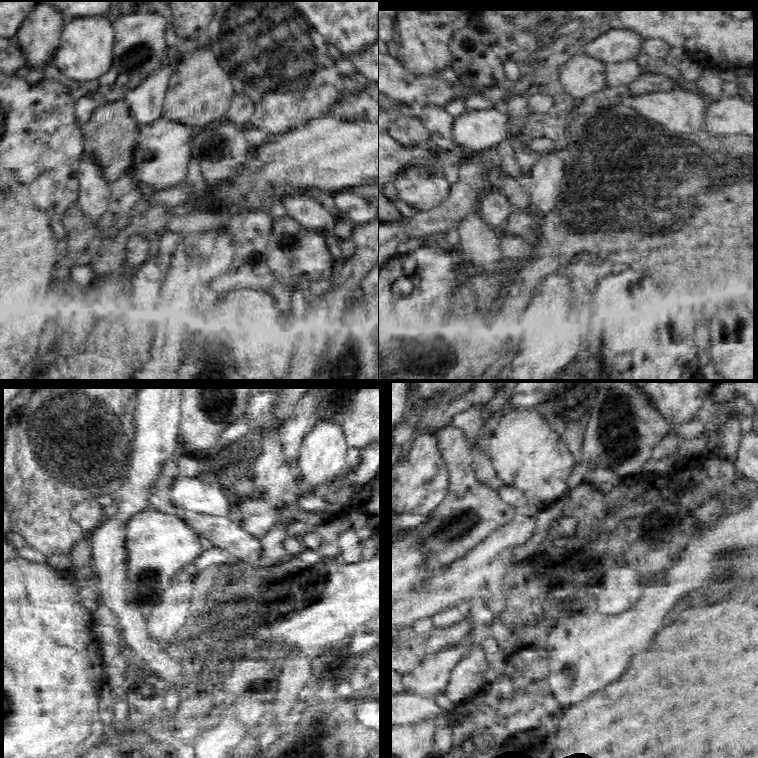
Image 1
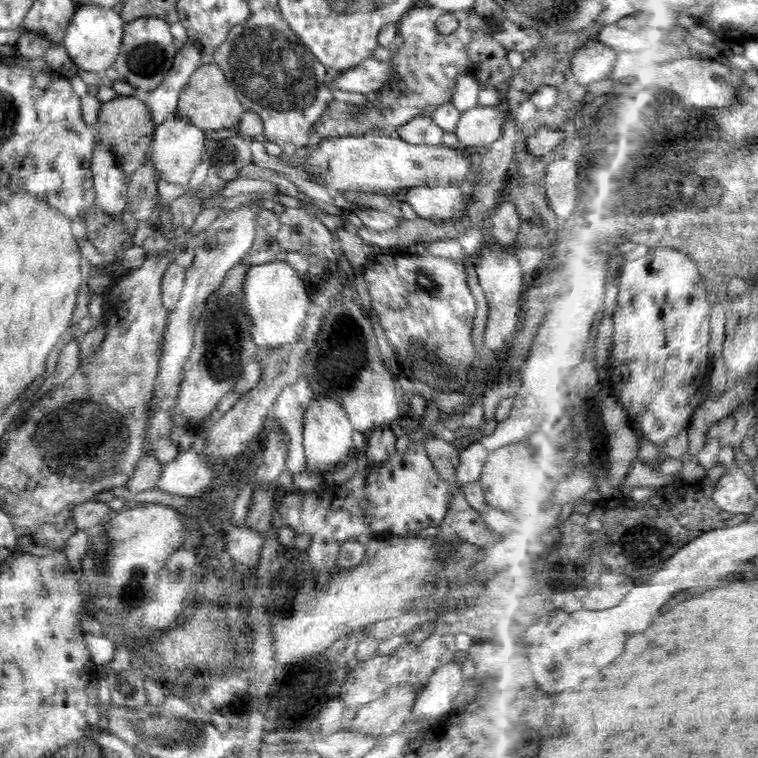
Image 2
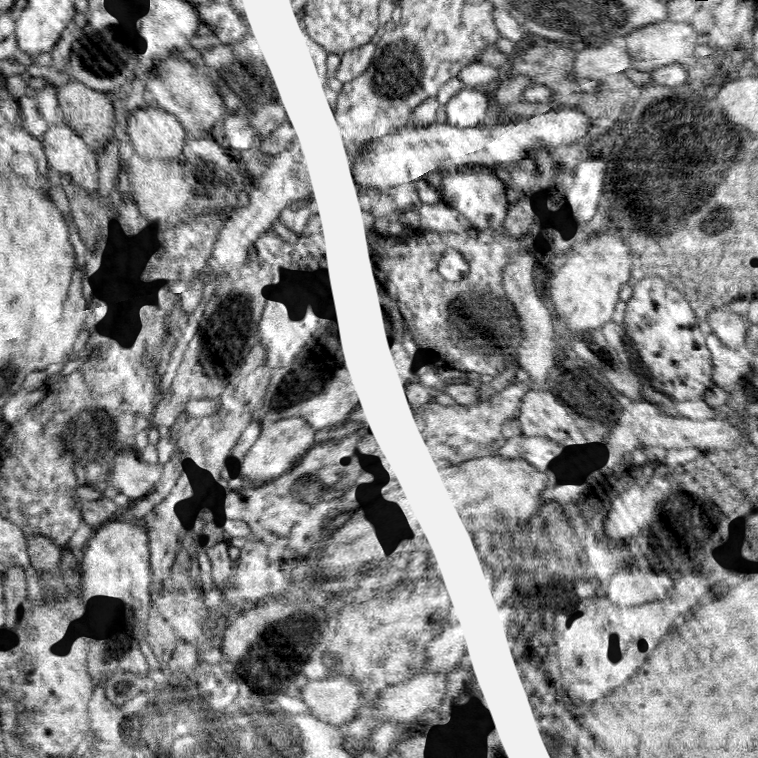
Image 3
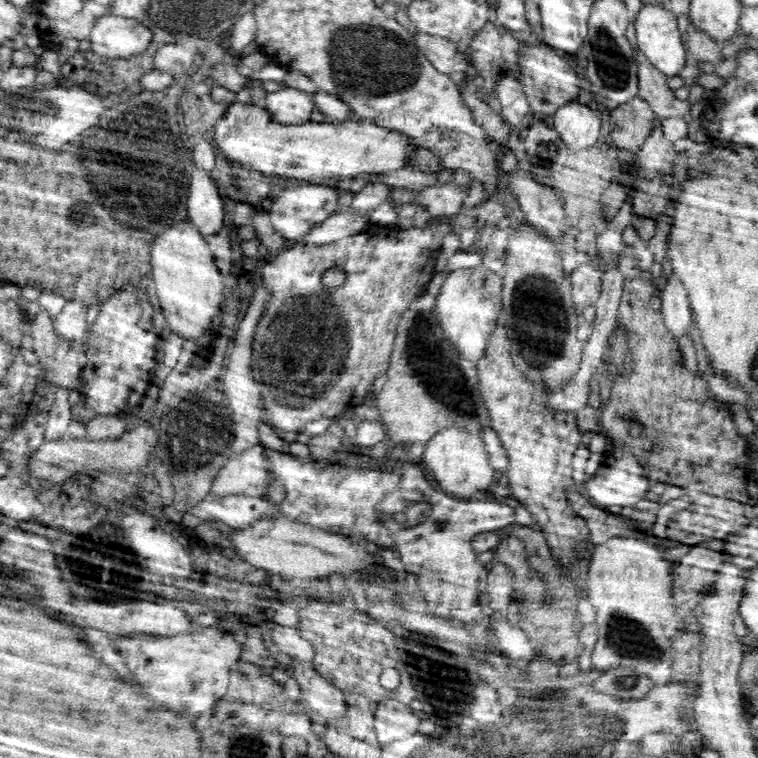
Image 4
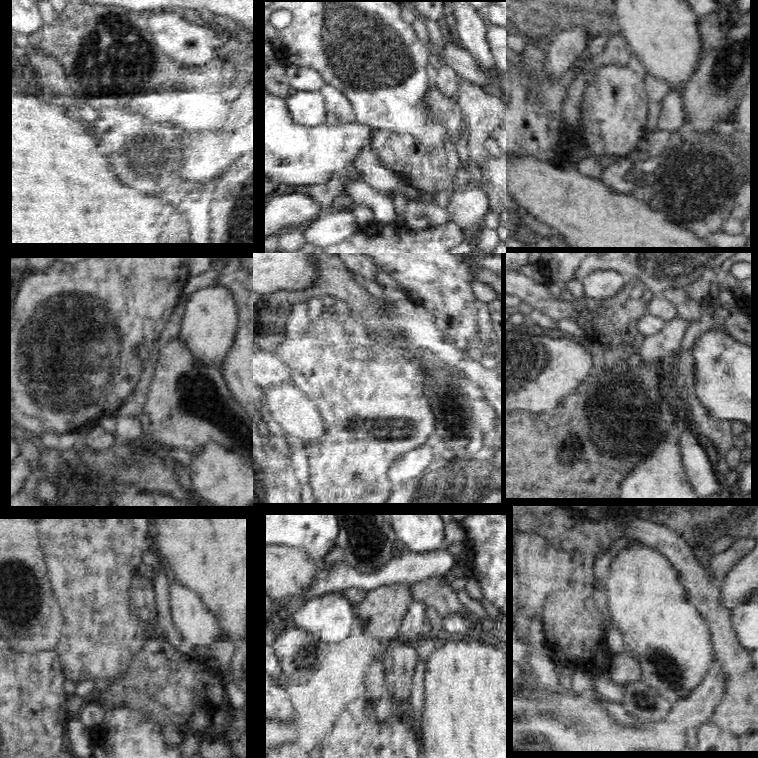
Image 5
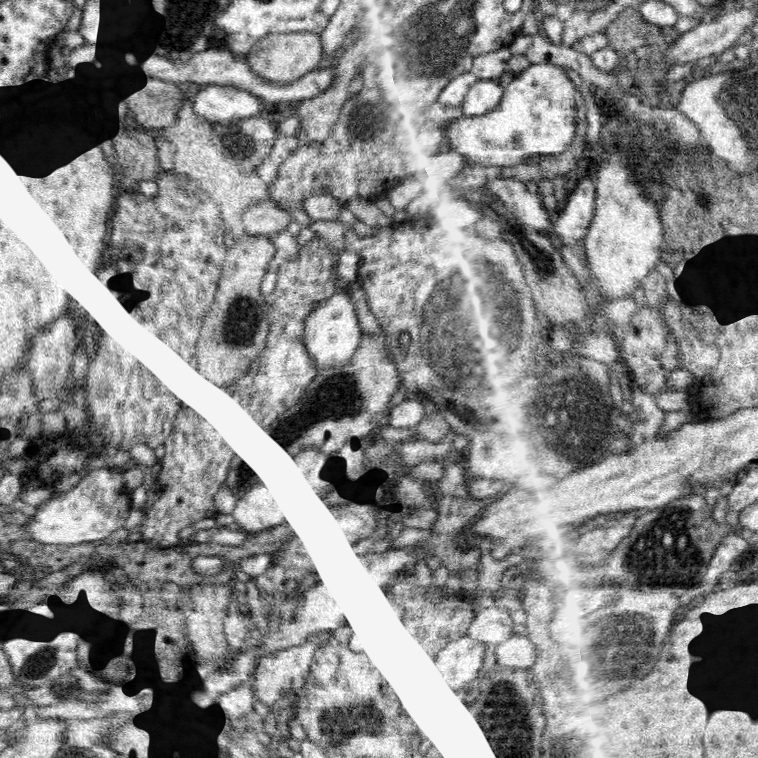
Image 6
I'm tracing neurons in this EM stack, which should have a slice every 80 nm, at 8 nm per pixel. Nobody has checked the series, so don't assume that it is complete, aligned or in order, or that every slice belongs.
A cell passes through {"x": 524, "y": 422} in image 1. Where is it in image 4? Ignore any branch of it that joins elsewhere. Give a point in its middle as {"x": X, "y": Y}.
{"x": 245, "y": 475}

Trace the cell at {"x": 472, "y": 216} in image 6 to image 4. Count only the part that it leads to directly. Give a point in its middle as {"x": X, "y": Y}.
{"x": 343, "y": 223}

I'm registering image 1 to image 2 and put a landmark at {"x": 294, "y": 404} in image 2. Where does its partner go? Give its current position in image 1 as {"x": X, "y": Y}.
{"x": 289, "y": 445}

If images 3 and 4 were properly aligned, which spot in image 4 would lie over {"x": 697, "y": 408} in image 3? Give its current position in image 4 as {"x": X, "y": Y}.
{"x": 94, "y": 427}

